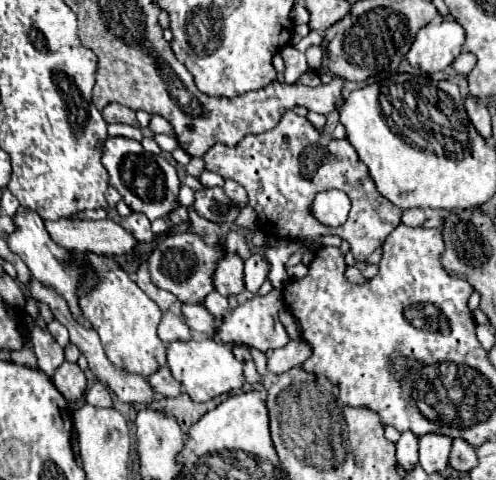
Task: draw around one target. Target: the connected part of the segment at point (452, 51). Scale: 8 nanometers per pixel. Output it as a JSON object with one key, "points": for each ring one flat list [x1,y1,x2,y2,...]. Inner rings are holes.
{"points":[[443,18,423,26,407,54,411,66,433,74,445,70,459,54,465,44,465,30,453,18]]}

